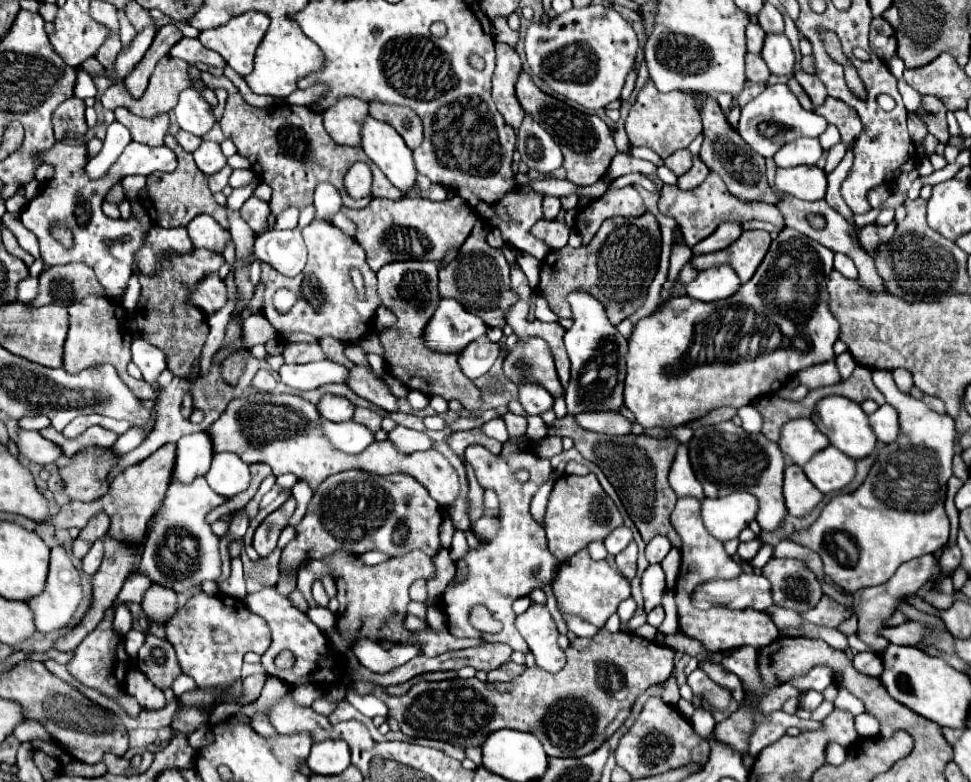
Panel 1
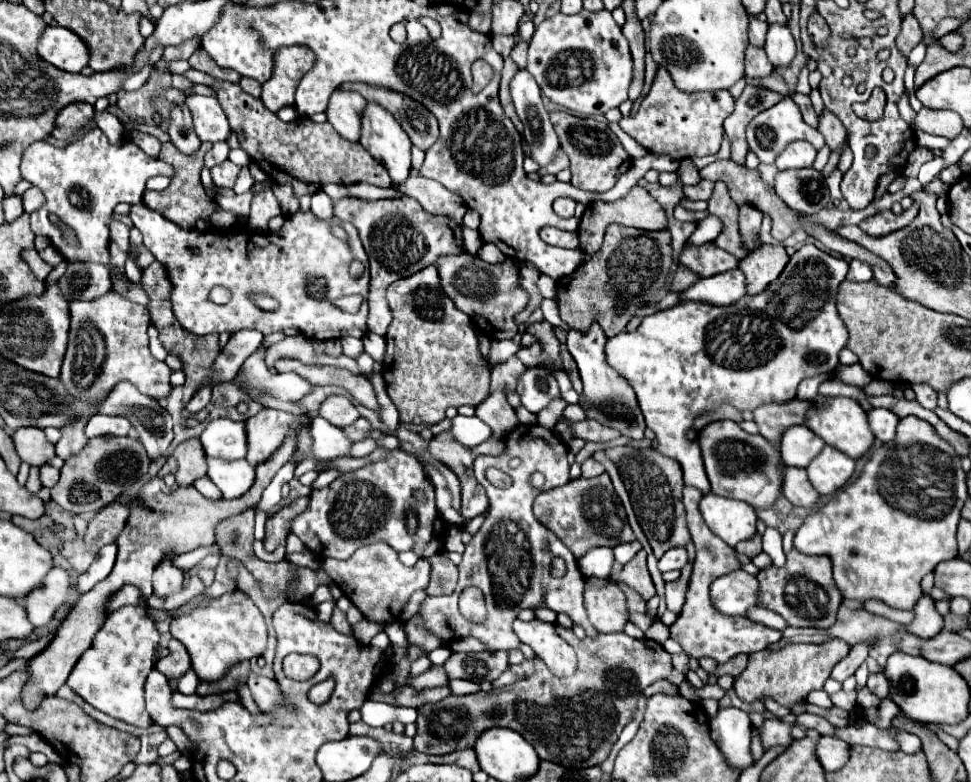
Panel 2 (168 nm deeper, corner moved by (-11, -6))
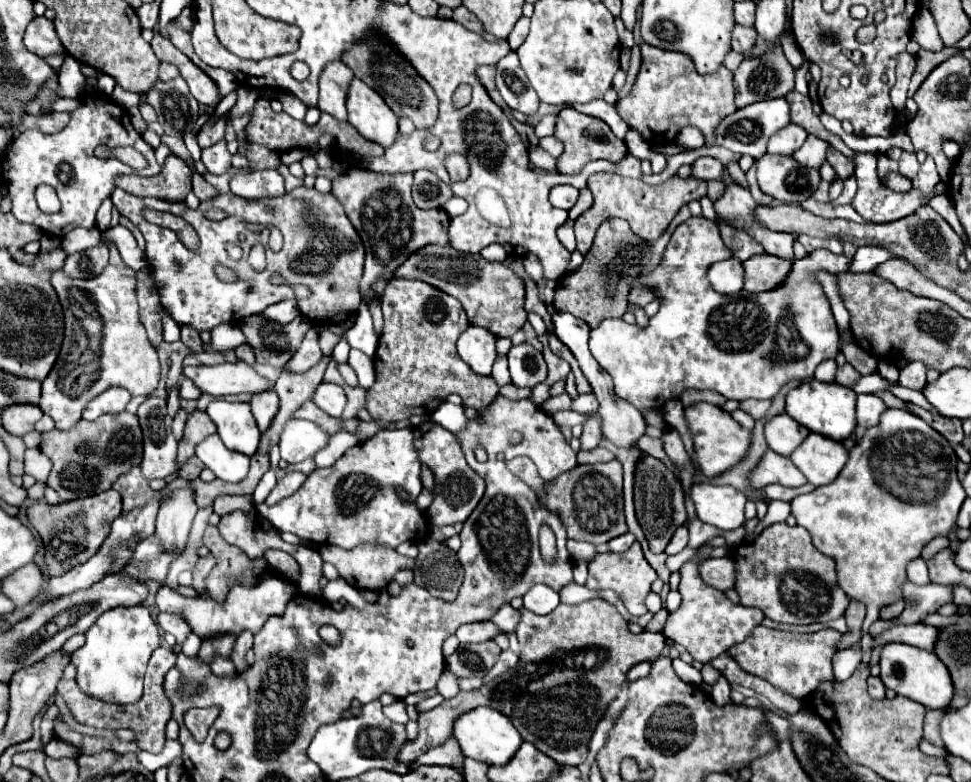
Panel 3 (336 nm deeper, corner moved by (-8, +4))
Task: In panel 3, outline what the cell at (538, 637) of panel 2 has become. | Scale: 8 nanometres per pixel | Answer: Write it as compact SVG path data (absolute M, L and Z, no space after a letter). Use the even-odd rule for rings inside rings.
M503 605L501 611L497 611L491 621L493 621L497 627L501 627L505 633L511 633L511 631L517 629L519 619L521 619L521 613L519 613L517 609L513 609L511 605Z

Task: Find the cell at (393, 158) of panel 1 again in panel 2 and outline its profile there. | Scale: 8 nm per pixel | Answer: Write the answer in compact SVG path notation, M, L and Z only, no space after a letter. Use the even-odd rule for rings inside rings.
M372 101L366 103L362 113L360 143L388 169L394 183L404 183L408 179L412 143L392 113L380 105L372 105Z

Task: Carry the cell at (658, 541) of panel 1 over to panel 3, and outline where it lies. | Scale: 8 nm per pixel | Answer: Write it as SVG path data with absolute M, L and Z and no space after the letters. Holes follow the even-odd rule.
M683 525L683 527L679 527L679 529L675 531L675 535L673 535L673 539L669 541L665 553L667 553L667 555L675 555L675 553L683 551L685 545L687 545L687 527Z

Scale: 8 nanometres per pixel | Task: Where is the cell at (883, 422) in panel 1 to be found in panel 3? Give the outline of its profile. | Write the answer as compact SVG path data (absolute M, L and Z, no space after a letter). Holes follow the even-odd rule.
M859 395L857 397L857 425L859 427L875 427L881 415L887 411L887 405L877 395Z

